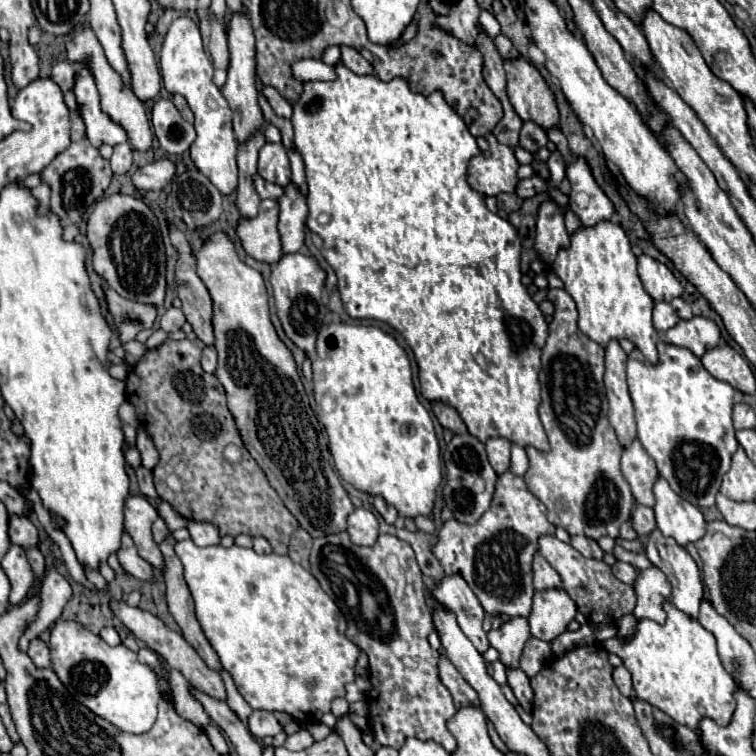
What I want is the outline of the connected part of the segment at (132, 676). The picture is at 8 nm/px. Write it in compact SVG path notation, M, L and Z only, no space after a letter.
M61 619L51 627L49 647L51 647L51 667L53 667L53 671L59 675L63 685L69 689L69 693L79 703L83 703L95 715L107 719L109 723L113 723L117 729L121 729L125 733L137 733L139 735L139 733L147 733L153 727L155 717L157 717L157 703L161 699L161 691L159 691L157 675L153 673L151 667L143 665L137 659L137 653L133 653L125 645L109 647L101 637L93 635L91 631L87 631L79 623L61 621Z

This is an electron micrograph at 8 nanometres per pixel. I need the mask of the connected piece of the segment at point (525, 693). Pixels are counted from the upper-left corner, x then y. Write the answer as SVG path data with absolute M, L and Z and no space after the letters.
M507 669L507 683L509 683L509 687L513 689L519 705L521 705L527 713L531 713L531 709L533 709L533 697L535 697L535 695L533 695L533 689L531 689L531 685L529 685L527 675L525 675L521 669Z

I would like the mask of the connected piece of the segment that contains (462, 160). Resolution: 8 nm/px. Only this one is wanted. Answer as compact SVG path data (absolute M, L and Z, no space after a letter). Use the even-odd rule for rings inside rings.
M341 63L337 65L335 71L337 71L335 81L313 81L303 85L303 95L293 107L291 123L295 129L293 143L303 157L307 187L309 187L306 225L323 239L321 253L337 275L337 287L347 315L353 319L375 319L395 327L415 353L415 361L419 365L421 395L427 397L427 401L443 401L453 409L457 409L463 423L467 425L467 431L473 437L477 437L481 443L487 443L493 437L503 437L521 447L533 445L539 451L549 451L549 441L539 419L541 347L545 345L549 325L539 305L531 299L527 287L521 283L521 238L517 229L509 221L491 213L485 207L485 197L467 185L467 163L473 155L479 153L475 137L469 133L463 119L455 115L455 111L445 103L439 91L429 97L423 97L419 93L413 93L409 89L409 83L401 77L385 83L375 75L363 75L363 77L355 75ZM321 213L327 213L331 217L327 225L321 225L317 221Z

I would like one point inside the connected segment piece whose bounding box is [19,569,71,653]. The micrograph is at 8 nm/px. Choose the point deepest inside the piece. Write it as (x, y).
(55, 592)

